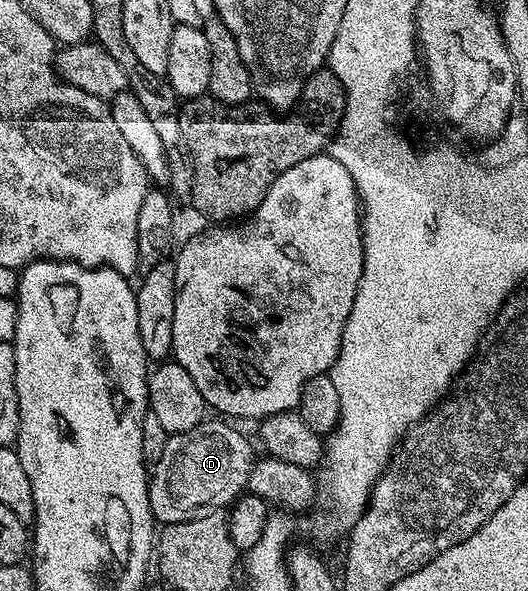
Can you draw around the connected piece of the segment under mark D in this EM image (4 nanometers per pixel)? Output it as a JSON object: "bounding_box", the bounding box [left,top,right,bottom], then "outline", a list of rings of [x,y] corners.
{"bounding_box":[148,419,254,526],"outline":[[[205,419],[187,429],[173,432],[165,443],[162,457],[154,462],[148,478],[148,498],[152,516],[161,526],[189,521],[205,511],[227,510],[249,488],[248,480],[254,464],[252,445],[232,426],[235,424],[220,421]]]}

